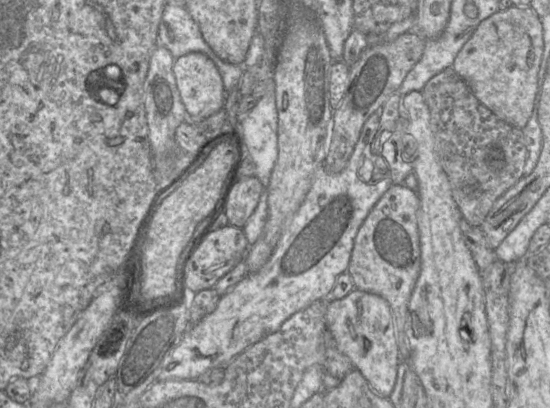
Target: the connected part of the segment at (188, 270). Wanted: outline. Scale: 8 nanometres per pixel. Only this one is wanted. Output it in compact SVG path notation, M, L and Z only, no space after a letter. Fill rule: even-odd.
M227 225L210 231L184 268L186 289L190 289L193 293L212 289L220 278L227 274L239 261L244 259L248 247L249 244L243 228Z

